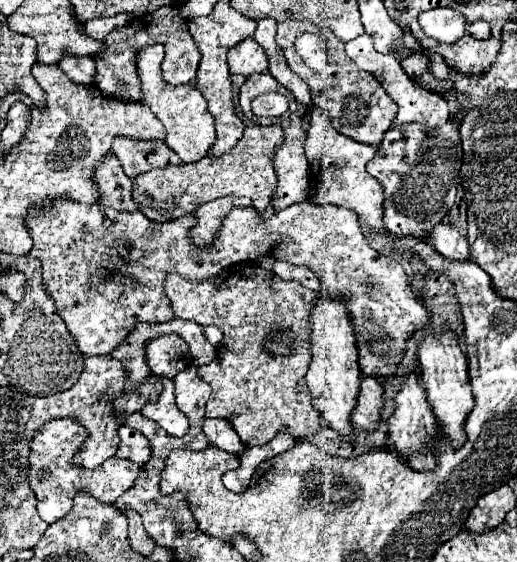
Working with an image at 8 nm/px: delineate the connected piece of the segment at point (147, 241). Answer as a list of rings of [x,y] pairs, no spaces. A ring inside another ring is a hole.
[[[60,200],[52,208],[52,212],[30,212],[26,224],[34,240],[30,256],[42,260],[44,284],[50,296],[54,298],[58,314],[66,322],[80,352],[86,356],[108,354],[114,346],[118,346],[124,340],[124,336],[132,330],[136,322],[168,322],[174,318],[170,310],[170,300],[164,294],[164,276],[168,272],[178,272],[182,276],[188,276],[190,280],[204,280],[218,274],[224,266],[256,260],[258,256],[272,256],[278,260],[288,260],[292,264],[308,266],[326,288],[322,290],[324,296],[344,294],[348,298],[350,316],[354,320],[354,332],[358,340],[362,376],[398,378],[404,372],[402,354],[406,348],[406,338],[412,334],[412,330],[418,330],[428,322],[428,310],[418,302],[416,294],[410,290],[402,266],[394,258],[382,256],[376,250],[372,250],[370,242],[362,234],[362,228],[354,212],[330,204],[292,204],[290,208],[284,208],[282,212],[274,214],[270,220],[258,220],[254,208],[232,208],[218,232],[218,240],[214,240],[214,246],[208,250],[200,250],[190,244],[188,230],[194,226],[194,214],[182,216],[166,224],[158,224],[146,220],[142,212],[128,214],[116,212],[112,208],[102,208],[98,204],[86,206],[74,204],[72,200]],[[128,240],[132,242],[134,250],[126,250],[124,242]]]

